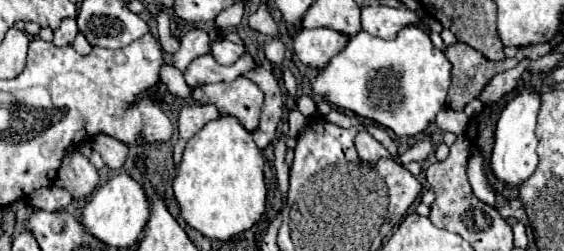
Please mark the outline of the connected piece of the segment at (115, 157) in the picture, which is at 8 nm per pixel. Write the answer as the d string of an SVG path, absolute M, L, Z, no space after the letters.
M105 133L95 135L89 143L91 143L91 147L97 153L101 153L105 165L111 167L111 169L121 169L123 163L125 163L125 159L127 159L127 155L129 155L129 147L125 143L121 143L115 137L109 137Z

